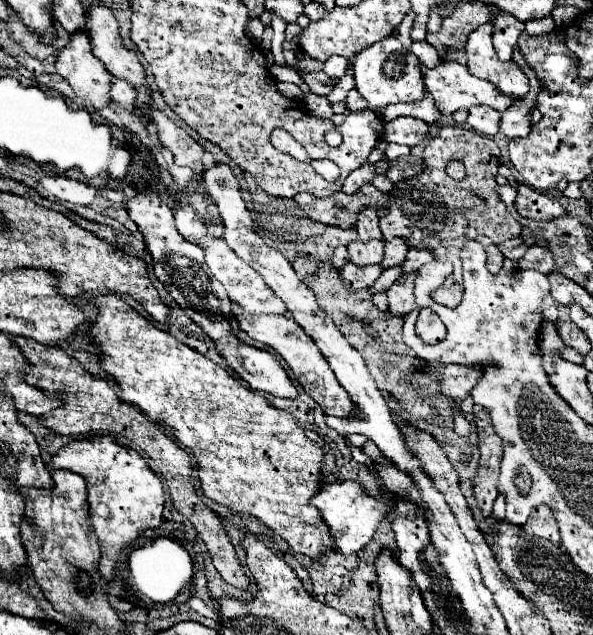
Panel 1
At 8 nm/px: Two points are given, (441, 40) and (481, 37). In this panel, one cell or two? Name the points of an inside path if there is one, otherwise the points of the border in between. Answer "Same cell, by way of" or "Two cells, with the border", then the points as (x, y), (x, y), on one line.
Two cells, with the border (466, 65), (467, 56), (465, 47), (469, 35), (473, 31), (475, 31), (477, 27), (480, 27), (481, 25), (488, 23), (494, 16)

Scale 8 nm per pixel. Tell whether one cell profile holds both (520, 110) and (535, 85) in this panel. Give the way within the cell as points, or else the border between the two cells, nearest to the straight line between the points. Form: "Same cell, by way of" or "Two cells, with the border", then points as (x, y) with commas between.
Same cell, by way of (523, 107)

